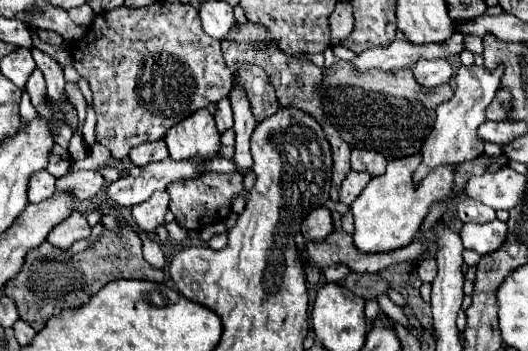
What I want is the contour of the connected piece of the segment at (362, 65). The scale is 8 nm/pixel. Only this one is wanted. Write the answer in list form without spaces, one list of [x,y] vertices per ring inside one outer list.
[[[455,33],[449,41],[441,45],[427,45],[427,47],[415,47],[403,37],[395,39],[389,47],[375,47],[363,51],[355,61],[353,67],[357,71],[367,69],[381,69],[381,71],[397,71],[403,67],[413,67],[419,59],[437,59],[437,57],[451,57],[459,55],[463,51],[463,35]]]

